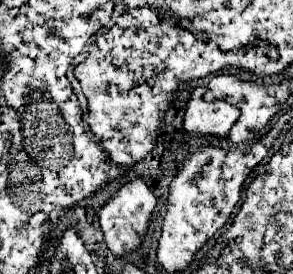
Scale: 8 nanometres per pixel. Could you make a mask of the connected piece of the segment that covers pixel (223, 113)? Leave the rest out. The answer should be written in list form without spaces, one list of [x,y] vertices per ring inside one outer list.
[[[198,87],[188,105],[184,115],[184,129],[190,135],[210,135],[210,137],[226,137],[230,127],[238,121],[240,109],[226,101],[206,101],[206,89]]]

